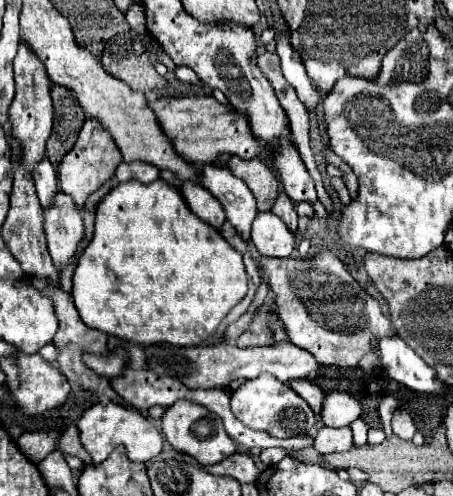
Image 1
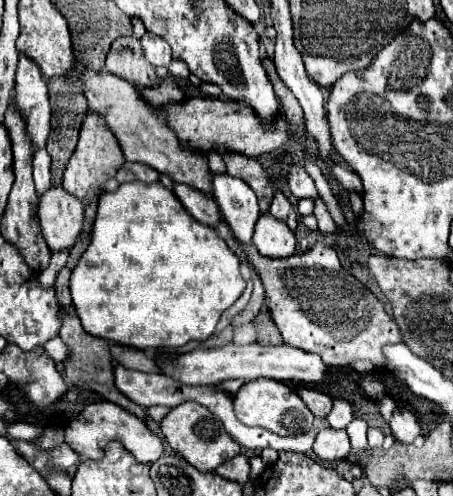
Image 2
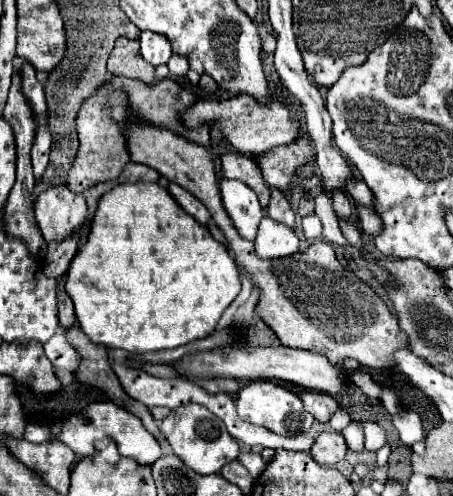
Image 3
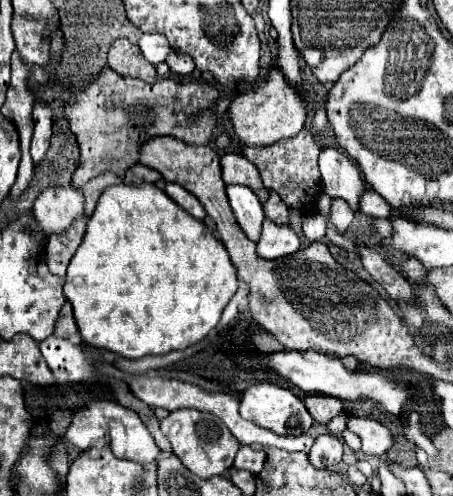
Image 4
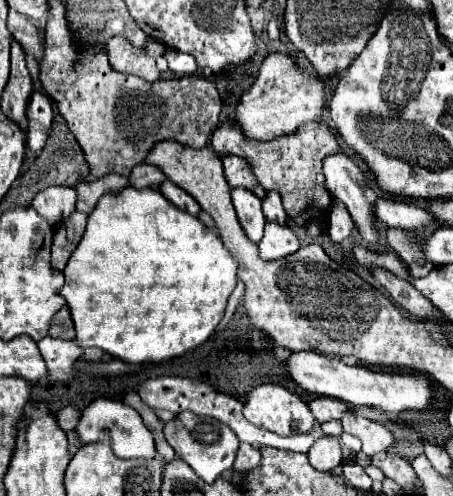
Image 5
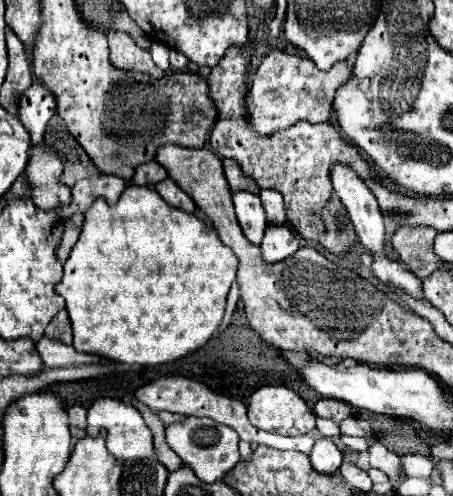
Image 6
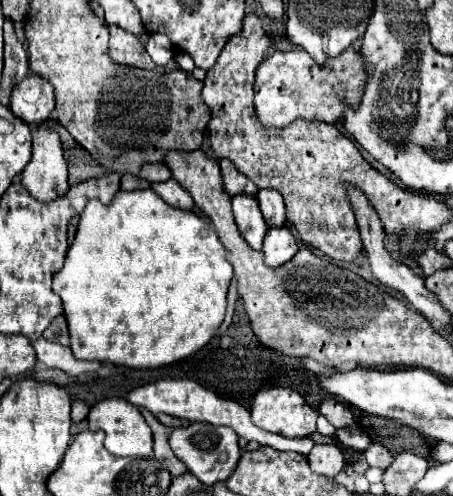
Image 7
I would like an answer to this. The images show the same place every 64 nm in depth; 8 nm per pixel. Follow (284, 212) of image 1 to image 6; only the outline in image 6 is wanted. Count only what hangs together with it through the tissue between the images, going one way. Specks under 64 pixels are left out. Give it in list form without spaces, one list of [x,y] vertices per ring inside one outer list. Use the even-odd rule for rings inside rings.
[[[262,190],[260,192],[260,200],[262,200],[262,206],[266,210],[268,224],[278,224],[278,226],[286,224],[284,202],[282,202],[280,192],[276,192],[276,190]]]

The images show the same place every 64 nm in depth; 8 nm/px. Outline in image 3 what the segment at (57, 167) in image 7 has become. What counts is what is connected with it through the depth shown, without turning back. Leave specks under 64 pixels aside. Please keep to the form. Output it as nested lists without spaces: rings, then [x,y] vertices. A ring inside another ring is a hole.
[[[66,186],[44,190],[34,204],[36,224],[40,226],[48,244],[72,238],[74,232],[84,224],[86,212],[88,208],[84,196],[70,192]]]

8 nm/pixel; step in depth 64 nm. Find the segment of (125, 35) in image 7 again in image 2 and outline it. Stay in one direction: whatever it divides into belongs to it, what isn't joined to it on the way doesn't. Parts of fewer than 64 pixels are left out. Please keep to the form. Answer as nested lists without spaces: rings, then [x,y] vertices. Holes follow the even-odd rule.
[[[136,36],[116,38],[106,54],[106,70],[122,80],[128,80],[136,88],[156,88],[160,80],[154,66],[144,58],[142,44]]]

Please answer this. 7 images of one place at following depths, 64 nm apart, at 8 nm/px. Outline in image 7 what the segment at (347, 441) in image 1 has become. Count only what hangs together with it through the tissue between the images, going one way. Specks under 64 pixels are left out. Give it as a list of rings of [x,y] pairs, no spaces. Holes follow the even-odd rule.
[[[316,444],[308,454],[310,468],[326,478],[336,478],[336,474],[344,466],[344,454],[334,444]]]

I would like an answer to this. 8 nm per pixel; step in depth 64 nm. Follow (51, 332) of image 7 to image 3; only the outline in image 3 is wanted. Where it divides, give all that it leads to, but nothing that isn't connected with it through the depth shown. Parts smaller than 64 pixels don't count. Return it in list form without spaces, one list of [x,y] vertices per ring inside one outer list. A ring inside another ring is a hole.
[[[62,274],[62,276],[58,278],[58,282],[60,282],[60,290],[58,290],[60,324],[62,324],[64,328],[68,328],[68,326],[72,326],[72,324],[76,322],[76,318],[74,318],[74,306],[72,306],[72,300],[70,300],[70,296],[68,296],[68,294],[66,294],[66,290],[64,290],[64,284],[66,284],[66,274]]]

